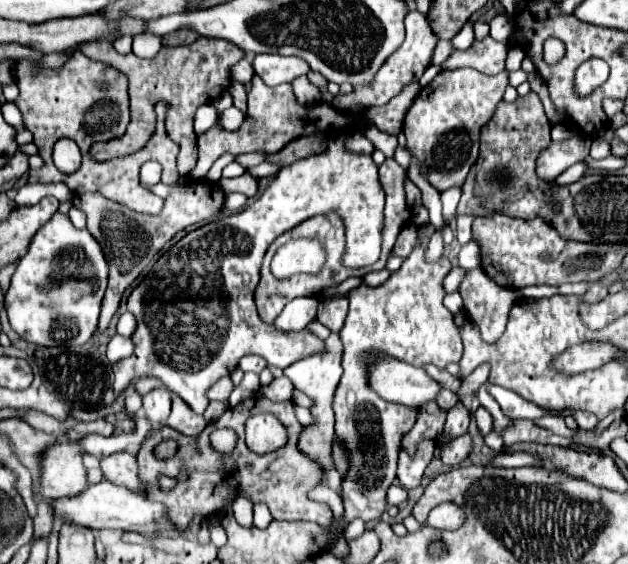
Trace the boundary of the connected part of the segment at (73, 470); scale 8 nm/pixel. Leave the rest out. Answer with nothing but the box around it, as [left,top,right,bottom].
[41,443,89,499]

